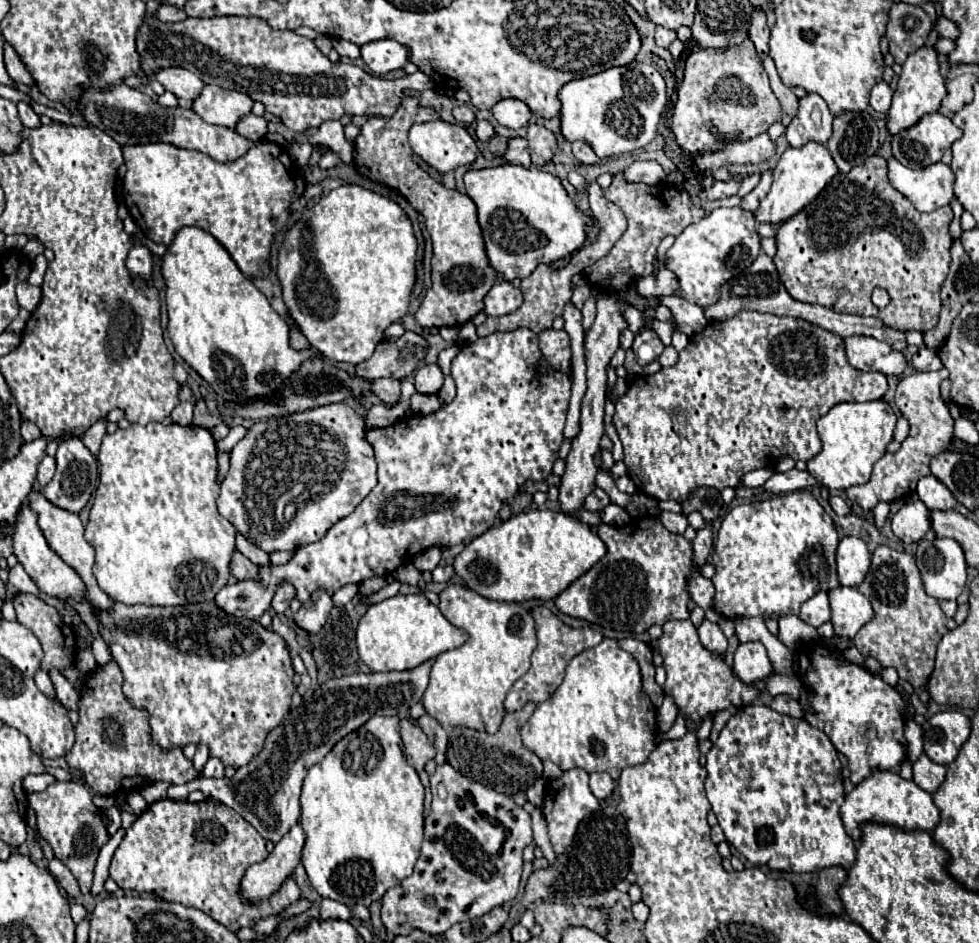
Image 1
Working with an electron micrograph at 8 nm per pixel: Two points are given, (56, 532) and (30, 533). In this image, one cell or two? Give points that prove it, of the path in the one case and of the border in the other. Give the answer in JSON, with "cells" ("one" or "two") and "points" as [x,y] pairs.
{"cells":"two","points":[[25,503],[31,508],[31,511],[37,514],[37,523],[49,547],[69,567],[73,567],[81,576],[81,579],[83,579],[90,604]]}

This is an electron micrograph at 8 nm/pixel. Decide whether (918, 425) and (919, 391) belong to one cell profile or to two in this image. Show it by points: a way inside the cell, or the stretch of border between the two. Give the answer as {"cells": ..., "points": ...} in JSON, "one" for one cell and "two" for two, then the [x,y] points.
{"cells":"one","points":[[919,417]]}

